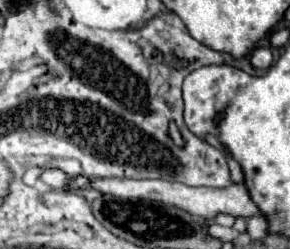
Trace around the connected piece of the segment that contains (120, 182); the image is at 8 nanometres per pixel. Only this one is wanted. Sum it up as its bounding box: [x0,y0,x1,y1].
[39,168,259,218]

